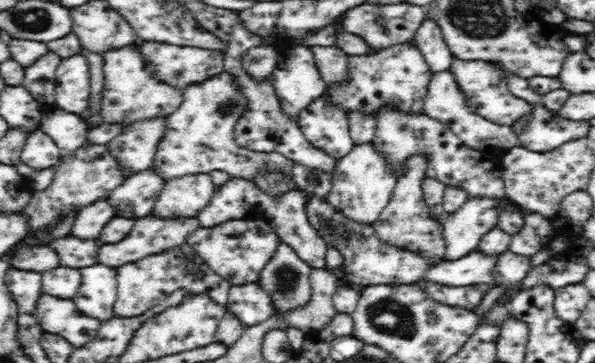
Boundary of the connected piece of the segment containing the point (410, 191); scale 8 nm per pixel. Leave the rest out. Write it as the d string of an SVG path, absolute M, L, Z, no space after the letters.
M424 153L407 159L403 174L398 175L394 194L372 226L379 241L400 247L405 251L419 253L427 261L439 261L444 257L446 241L443 237L443 224L431 217L431 210L423 199L421 180L426 178L427 162Z

